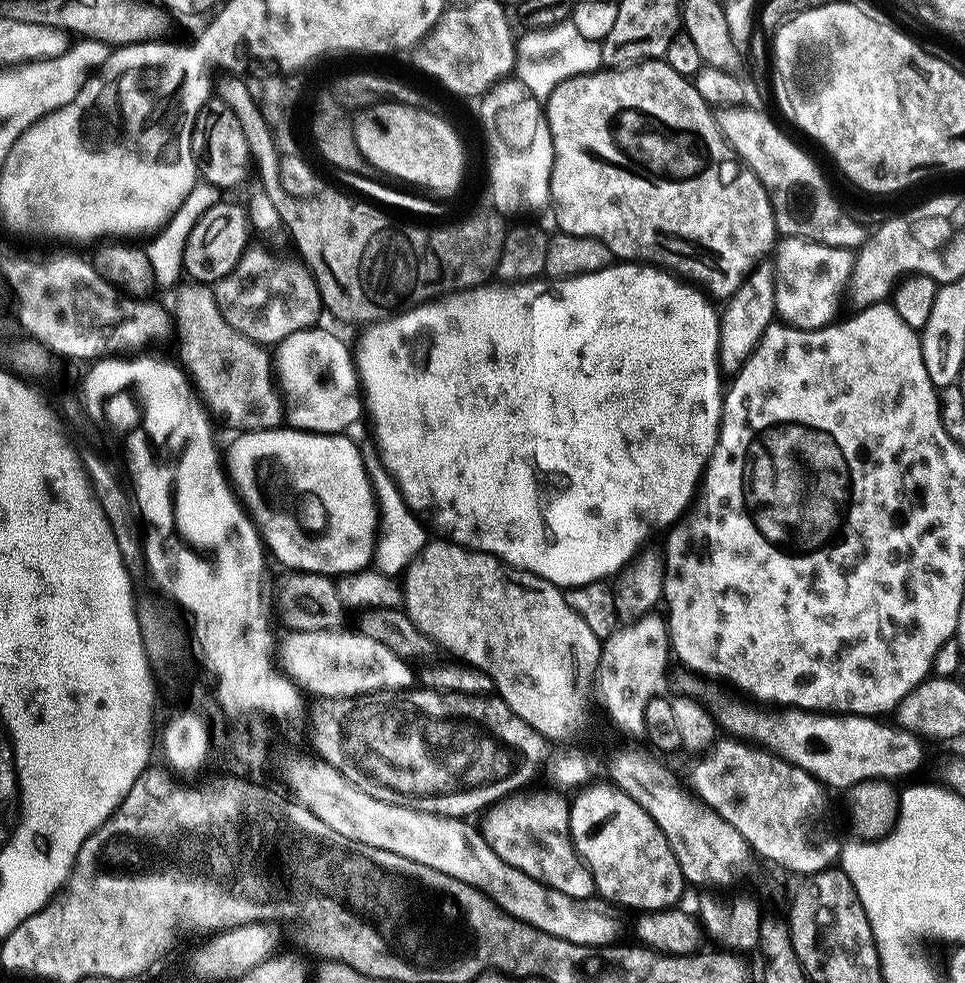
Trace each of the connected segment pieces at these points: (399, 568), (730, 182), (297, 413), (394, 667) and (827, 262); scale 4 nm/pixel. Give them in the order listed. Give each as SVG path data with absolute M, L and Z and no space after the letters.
M365 451L363 457L364 469L376 497L378 513L374 567L382 574L396 578L408 567L409 562L423 550L425 544L429 543L430 536L424 533L425 525L422 523L421 517L408 508L404 496L400 493L400 487L396 485L396 481L384 469L384 464L380 461L379 455L375 451Z
M663 59L646 60L643 64L629 64L626 68L604 68L571 76L554 87L546 99L548 130L552 135L552 195L556 208L556 224L560 232L575 236L592 236L610 249L613 257L624 262L647 262L659 266L693 285L699 286L709 297L717 296L720 302L727 301L744 285L744 281L757 271L760 259L773 251L778 240L776 213L768 197L768 189L755 174L738 159L732 145L724 139L716 125L713 109L698 94L691 79L664 63Z
M323 326L307 328L290 334L275 345L276 376L280 379L278 392L282 397L282 408L291 427L301 432L323 432L325 434L344 434L348 427L362 416L362 389L358 383L353 353Z
M333 630L330 632L294 632L289 631L288 637L280 644L280 668L297 689L313 692L316 698L339 698L341 696L354 696L359 698L363 692L379 694L383 688L402 688L408 690L413 687L412 672L408 669L409 661L396 656L382 643L366 638L359 631L344 632Z
M789 236L787 238L781 239L779 243L775 245L774 257L776 256L776 268L774 267L774 279L776 282L776 316L783 320L783 323L794 327L802 328L805 330L811 330L814 328L823 328L831 323L833 323L834 317L832 316L836 312L836 295L841 295L842 289L845 289L849 285L849 280L851 278L852 266L854 263L854 256L849 249L846 248L835 248L829 244L819 244L813 240L800 240L797 236Z

